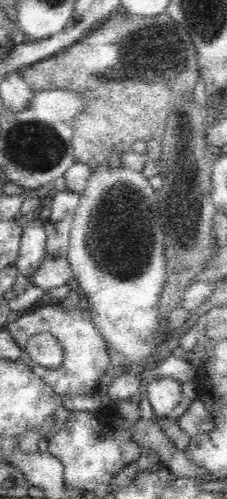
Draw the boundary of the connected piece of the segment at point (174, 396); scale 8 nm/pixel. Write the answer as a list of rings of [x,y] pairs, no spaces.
[[[157,378],[148,384],[148,399],[154,416],[167,417],[181,400],[182,383],[174,378]]]

